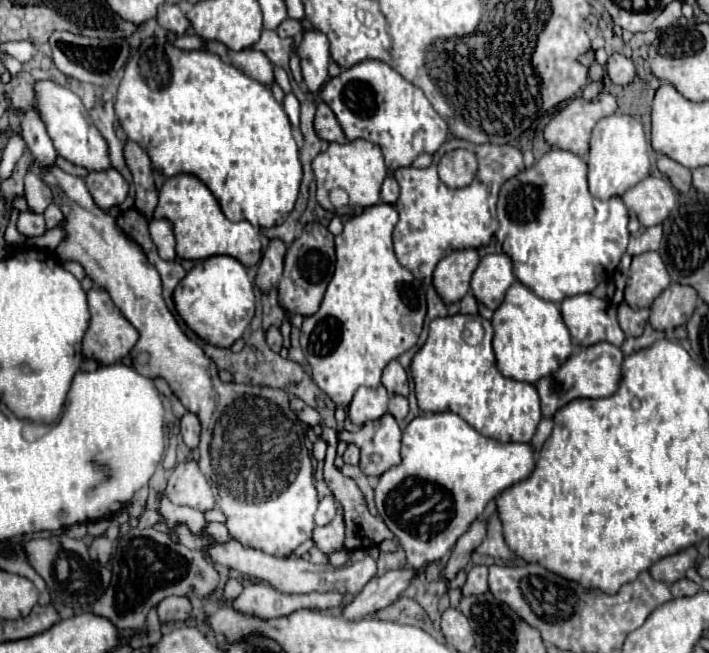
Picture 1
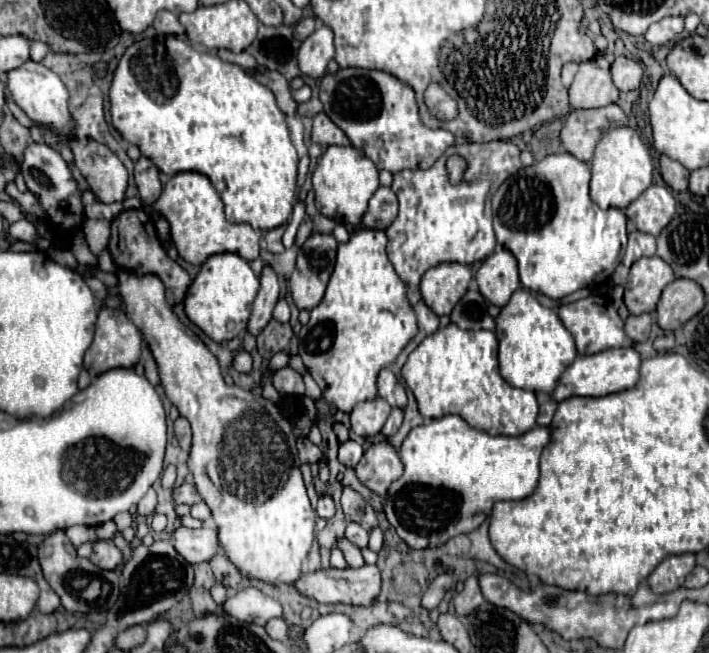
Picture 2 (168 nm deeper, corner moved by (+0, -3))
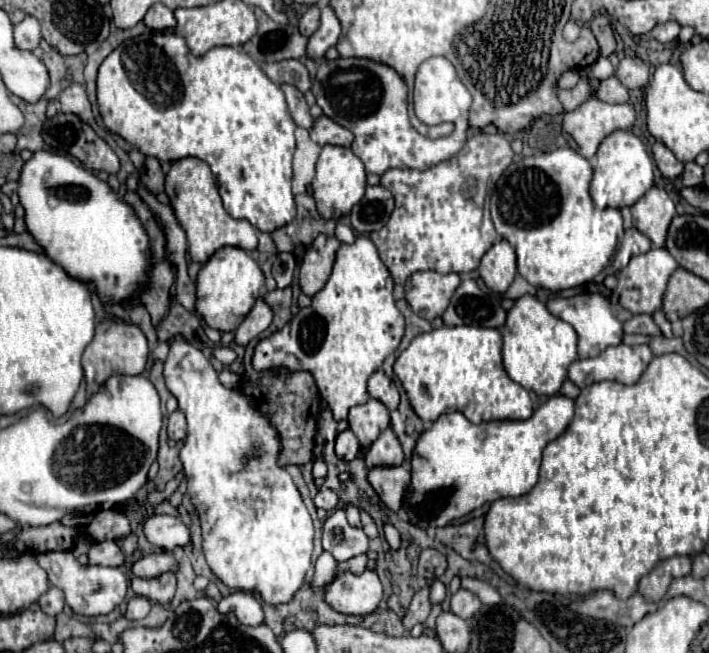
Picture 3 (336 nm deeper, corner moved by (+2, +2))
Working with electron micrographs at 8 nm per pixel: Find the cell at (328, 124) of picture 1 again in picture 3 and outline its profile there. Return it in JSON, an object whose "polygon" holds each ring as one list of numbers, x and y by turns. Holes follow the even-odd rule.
{"polygon":[[321,116,315,120,315,126,311,130,311,140,317,142,319,146,327,146,327,144,351,146,353,134,347,128,333,122,329,116]]}

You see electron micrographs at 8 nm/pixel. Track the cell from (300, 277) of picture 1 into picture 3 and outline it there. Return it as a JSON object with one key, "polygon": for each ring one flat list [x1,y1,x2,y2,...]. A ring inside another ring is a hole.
{"polygon":[[317,236,315,242,307,248,301,268,299,268,299,284,301,290,307,296,313,296,315,292,319,292,333,268,335,262,335,252,341,246,341,242,335,236]]}

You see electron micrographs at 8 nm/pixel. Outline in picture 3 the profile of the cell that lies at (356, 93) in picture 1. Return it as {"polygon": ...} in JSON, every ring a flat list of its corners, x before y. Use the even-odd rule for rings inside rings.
{"polygon":[[335,58,335,60,321,60,321,66,317,70,317,76,313,80,313,94,317,98,317,104,321,106,321,110,325,112,325,116,329,116,331,120,335,120,337,124,345,126,347,130,353,132,355,142,351,144,351,150,361,158,361,162,365,164,365,170,371,174,381,176,383,172,387,172,389,168,415,168,415,170,427,170,443,160,447,160,449,156,457,154,461,150,461,146,465,144,467,138,467,130,469,130,469,122,461,122,457,124,457,128,453,130,451,136,439,138,439,140,431,140,421,136,411,124,409,124,409,116,407,116,407,86,403,82,403,78,389,68,387,64,375,62,375,60,367,60,367,58]]}

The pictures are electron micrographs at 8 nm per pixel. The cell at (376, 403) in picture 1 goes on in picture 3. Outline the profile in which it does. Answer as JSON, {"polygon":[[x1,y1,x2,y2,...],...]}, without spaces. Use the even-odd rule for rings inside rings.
{"polygon":[[369,400,365,404,353,406,349,410,349,428,357,436,361,450,367,450,389,426,389,410,379,400]]}

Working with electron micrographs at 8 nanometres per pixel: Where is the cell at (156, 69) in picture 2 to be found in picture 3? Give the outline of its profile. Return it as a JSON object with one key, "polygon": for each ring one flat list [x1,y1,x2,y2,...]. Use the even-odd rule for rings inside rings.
{"polygon":[[151,32,129,38,99,66,97,104,103,124,125,138,141,154,155,156,163,162,187,156,207,162,217,178,225,210,233,218,245,218,261,232,269,234,287,226,295,218,291,162,295,152,293,132,297,126,287,110,281,88,267,78,247,52,221,46,209,50,205,56,193,56,185,40,175,32]]}

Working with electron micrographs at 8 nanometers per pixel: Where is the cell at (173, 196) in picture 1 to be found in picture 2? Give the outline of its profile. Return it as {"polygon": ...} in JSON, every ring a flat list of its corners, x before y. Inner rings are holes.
{"polygon":[[177,173,163,187,159,201,145,207,147,213,157,213,165,217,171,225,171,239,177,247,181,259,191,265,201,265,207,257,217,253,237,253,247,261,259,257,259,233,247,223,229,223,225,219,223,201,211,181,201,173]]}

